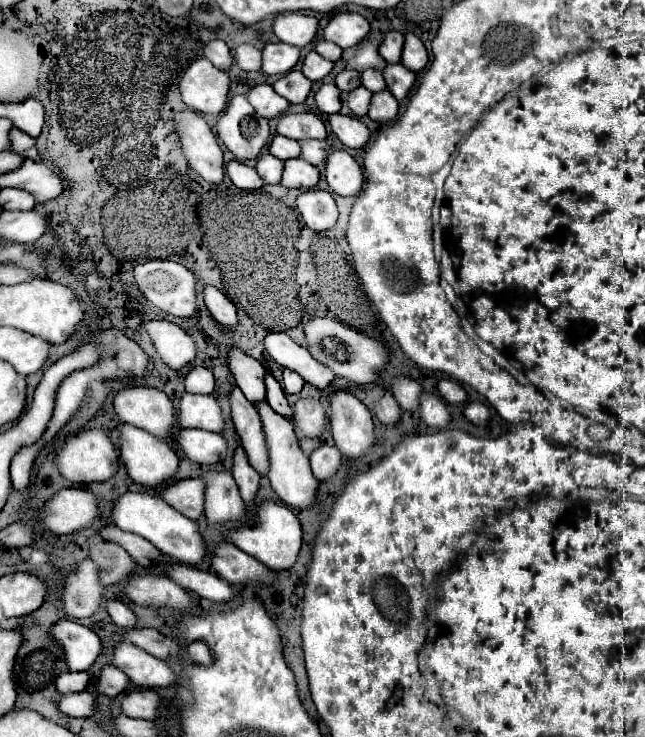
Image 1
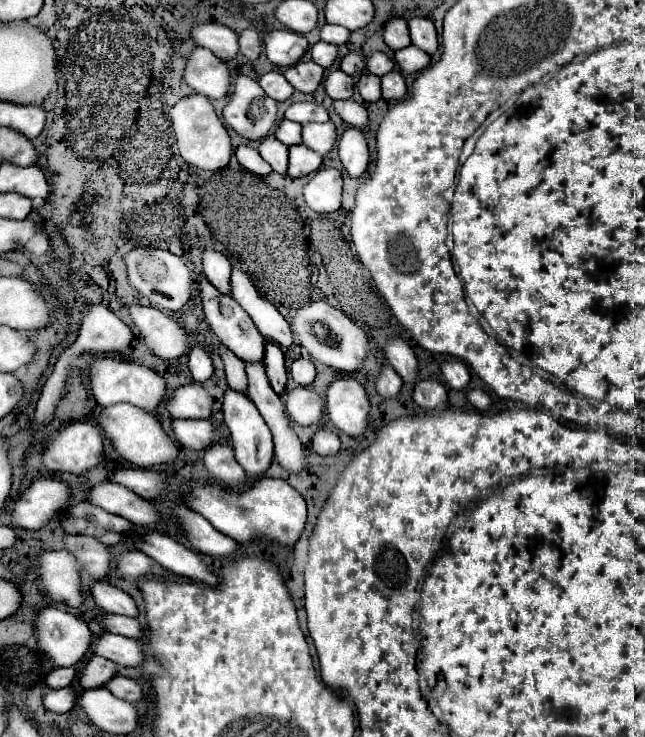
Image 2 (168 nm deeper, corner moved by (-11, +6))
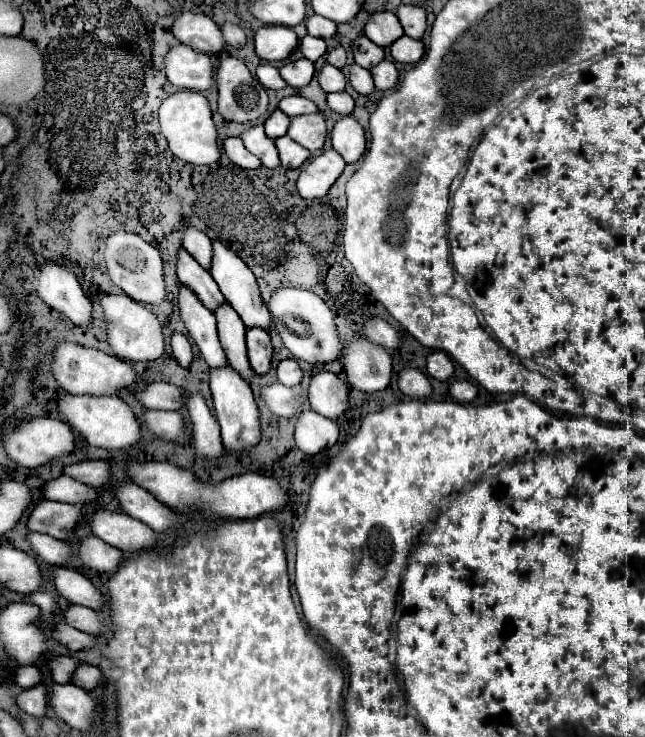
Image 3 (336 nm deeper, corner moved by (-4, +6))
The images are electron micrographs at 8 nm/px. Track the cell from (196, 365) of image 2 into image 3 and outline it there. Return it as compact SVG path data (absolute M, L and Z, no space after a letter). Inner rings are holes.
M175 332L175 334L171 336L171 350L173 350L175 360L177 360L183 368L187 368L187 366L191 364L191 360L193 360L191 344L189 344L189 340L187 340L183 334Z

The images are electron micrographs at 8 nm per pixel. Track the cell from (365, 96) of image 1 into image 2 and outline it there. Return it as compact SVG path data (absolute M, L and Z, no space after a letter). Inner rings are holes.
M364 72L358 80L358 92L366 102L378 102L380 100L380 78Z

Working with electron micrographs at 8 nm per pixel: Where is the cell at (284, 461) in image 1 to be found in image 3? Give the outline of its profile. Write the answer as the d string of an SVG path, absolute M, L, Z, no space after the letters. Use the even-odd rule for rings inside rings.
M223 302L217 312L217 330L219 330L219 340L225 350L225 356L229 364L245 378L251 380L255 374L249 366L247 358L247 346L245 346L245 324L237 316L237 312L229 306L229 302Z

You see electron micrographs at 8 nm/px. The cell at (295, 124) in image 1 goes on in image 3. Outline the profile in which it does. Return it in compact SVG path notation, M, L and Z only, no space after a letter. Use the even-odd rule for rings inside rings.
M289 96L289 98L283 98L279 102L279 108L287 114L287 116L301 116L301 114L311 114L311 112L317 112L317 106L303 98L303 96Z

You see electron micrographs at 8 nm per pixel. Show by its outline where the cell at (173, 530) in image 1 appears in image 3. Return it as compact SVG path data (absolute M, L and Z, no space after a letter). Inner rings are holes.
M63 474L63 476L45 484L43 498L45 500L55 500L55 502L67 502L67 504L77 504L77 502L83 504L83 502L95 500L97 492L91 486L75 482L71 476Z

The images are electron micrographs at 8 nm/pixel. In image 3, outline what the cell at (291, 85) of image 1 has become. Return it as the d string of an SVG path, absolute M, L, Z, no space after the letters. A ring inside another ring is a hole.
M301 58L301 60L297 60L297 62L285 64L285 66L281 68L281 78L283 78L289 86L293 86L293 88L303 88L303 86L307 86L307 84L311 82L313 72L315 72L313 62L309 62L307 58Z

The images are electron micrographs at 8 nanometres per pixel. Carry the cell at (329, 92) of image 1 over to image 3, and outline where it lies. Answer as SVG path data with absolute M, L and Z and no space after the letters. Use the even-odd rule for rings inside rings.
M325 64L321 68L321 72L317 74L317 80L325 92L343 92L345 84L347 84L343 72L331 64Z

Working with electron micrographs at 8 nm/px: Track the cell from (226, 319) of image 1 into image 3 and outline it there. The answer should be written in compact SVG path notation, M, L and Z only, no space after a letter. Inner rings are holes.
M187 226L183 232L183 248L203 266L209 270L211 266L211 256L213 256L213 246L211 240L205 232L197 230L195 226Z

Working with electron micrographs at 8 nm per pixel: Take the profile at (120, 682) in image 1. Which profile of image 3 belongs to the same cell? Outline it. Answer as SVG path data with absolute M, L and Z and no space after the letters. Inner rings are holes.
M53 656L53 658L49 658L47 668L49 668L49 672L51 672L51 676L53 676L55 682L65 684L65 682L71 680L73 670L75 670L77 664L79 662L75 658L69 658L69 656Z

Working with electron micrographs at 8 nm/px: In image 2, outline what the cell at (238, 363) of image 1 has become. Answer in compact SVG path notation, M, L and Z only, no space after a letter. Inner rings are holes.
M206 278L200 282L200 292L202 292L202 304L204 304L206 320L210 322L210 328L216 332L220 342L226 348L230 348L242 362L248 362L248 364L262 362L264 360L266 342L264 342L262 334L256 330L252 318L248 318L248 314L244 314L244 310L236 304L236 300L232 296L220 294L210 282L206 282Z

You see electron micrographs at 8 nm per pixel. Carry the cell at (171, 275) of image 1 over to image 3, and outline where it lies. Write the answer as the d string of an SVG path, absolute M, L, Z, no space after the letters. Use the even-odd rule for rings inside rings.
M119 230L107 236L105 240L105 264L109 278L133 300L145 304L159 304L165 300L165 282L163 282L163 260L159 250L147 244L141 236Z

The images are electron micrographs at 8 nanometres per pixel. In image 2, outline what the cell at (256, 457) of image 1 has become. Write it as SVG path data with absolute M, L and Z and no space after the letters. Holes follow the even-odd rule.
M220 346L220 356L224 360L224 372L230 388L248 396L248 380L246 380L246 366L240 358L236 358L226 346Z

